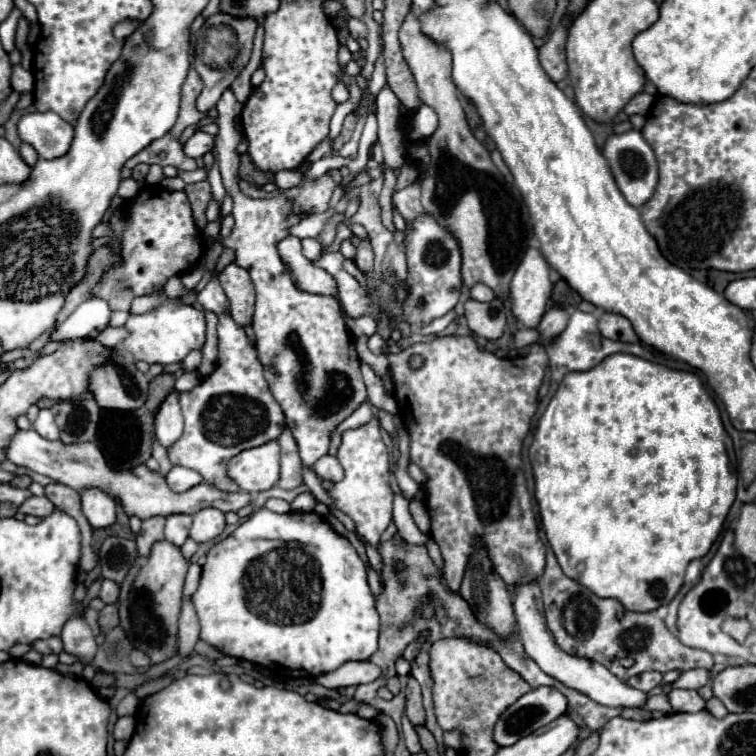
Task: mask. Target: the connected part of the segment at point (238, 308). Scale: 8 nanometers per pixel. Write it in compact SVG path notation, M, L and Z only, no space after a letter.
M229 264L223 272L219 272L219 282L229 300L229 312L237 324L247 326L253 320L253 302L255 290L249 278L249 272L239 268L237 264Z

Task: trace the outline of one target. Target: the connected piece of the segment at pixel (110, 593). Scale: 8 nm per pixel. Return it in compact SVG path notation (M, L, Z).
M103 580L101 584L101 592L99 592L99 598L105 602L105 604L111 604L111 602L117 602L119 598L119 586L111 580Z

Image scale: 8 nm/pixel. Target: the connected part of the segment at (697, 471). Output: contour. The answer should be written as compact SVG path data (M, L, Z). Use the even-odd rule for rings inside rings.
M611 354L591 370L565 374L545 414L539 418L539 426L529 448L529 460L533 464L534 498L539 506L540 525L565 576L583 584L601 598L619 600L631 612L649 612L673 600L673 596L679 592L683 584L687 564L695 558L703 558L709 552L711 544L717 540L737 492L737 472L733 468L733 442L731 436L725 432L721 414L715 402L711 400L709 392L705 390L701 378L693 372L671 370L667 366L633 354Z

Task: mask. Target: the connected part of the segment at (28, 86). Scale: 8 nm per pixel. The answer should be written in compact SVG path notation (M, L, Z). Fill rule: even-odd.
M13 66L13 76L11 76L11 86L15 92L33 92L35 78L29 70L23 66Z

